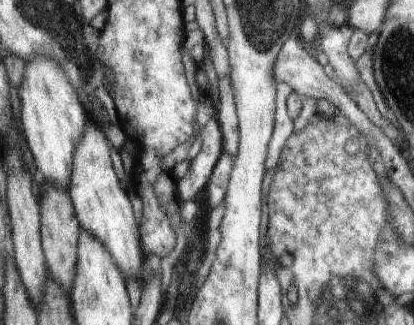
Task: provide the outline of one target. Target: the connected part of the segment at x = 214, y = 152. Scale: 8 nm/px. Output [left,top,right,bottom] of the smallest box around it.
[177,121,227,201]

